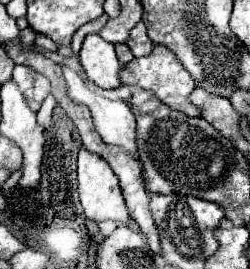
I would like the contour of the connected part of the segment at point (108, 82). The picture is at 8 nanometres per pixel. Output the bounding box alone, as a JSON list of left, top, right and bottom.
[80,34,121,88]

